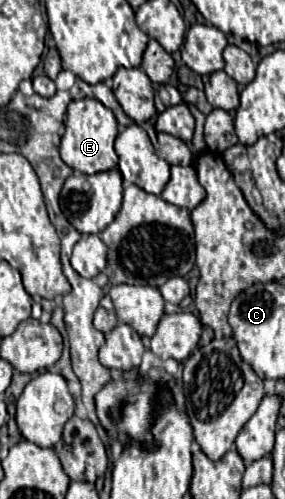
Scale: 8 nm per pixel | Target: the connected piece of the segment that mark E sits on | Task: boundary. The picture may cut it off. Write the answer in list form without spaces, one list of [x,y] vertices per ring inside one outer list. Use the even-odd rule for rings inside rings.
[[[82,98],[82,100],[70,102],[64,126],[66,126],[66,132],[62,136],[60,156],[72,170],[78,170],[82,174],[96,174],[96,172],[112,170],[118,164],[118,156],[114,152],[118,122],[112,110],[106,108],[102,102],[94,98]]]

